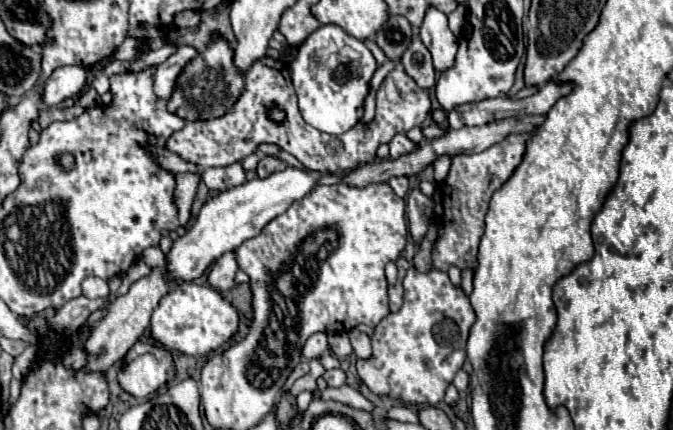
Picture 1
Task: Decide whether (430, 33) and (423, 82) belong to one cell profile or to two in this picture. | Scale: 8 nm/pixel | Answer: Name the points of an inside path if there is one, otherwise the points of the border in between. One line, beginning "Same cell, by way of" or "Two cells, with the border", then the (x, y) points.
Two cells, with the border (417, 33), (422, 39), (424, 46), (430, 51), (434, 68), (438, 74)

